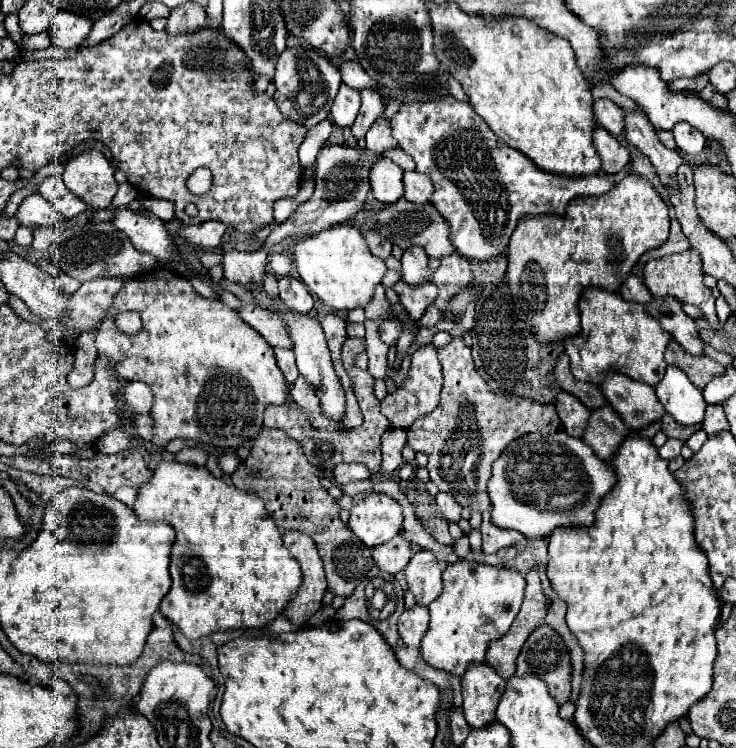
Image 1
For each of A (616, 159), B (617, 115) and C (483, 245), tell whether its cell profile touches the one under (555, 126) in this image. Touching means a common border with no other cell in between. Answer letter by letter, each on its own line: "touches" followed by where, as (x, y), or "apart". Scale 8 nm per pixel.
A: touches (595, 148)
B: touches (593, 113)
C: touches (522, 152)

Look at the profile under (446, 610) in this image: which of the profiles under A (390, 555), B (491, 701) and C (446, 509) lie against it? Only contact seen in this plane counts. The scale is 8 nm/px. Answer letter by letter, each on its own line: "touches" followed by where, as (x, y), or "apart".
A: apart
B: touches (469, 667)
C: apart

